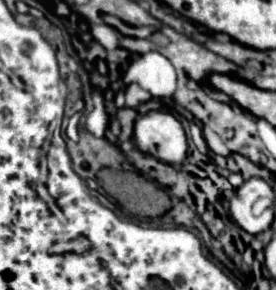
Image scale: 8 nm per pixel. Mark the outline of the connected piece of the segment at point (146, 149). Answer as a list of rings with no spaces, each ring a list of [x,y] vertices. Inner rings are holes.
[[[158,110],[136,120],[134,142],[140,152],[166,164],[180,164],[188,150],[182,124],[172,114]]]

